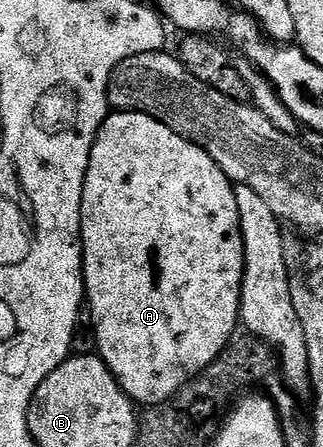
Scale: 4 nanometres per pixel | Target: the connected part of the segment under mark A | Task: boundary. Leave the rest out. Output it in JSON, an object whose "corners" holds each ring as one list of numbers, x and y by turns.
{"corners":[[113,111,102,122,102,126,96,131,96,140,92,144,90,150,90,166,86,170,86,182,82,190,82,222,80,223,80,237,82,238,82,246,84,247,84,290,86,293,87,311,92,311,91,327,96,332,96,352,109,370,112,371,112,377,115,378,121,390,126,393,128,399,140,406,155,406,157,404,167,404,183,389,184,385,197,379,200,373,207,372,211,364,215,364,224,352,225,346,232,339,237,331,238,325,241,323,240,318,240,295,242,294,242,278,244,277,244,243,242,242,242,230,240,229,240,215,238,214,238,198,236,197,236,188,231,180,228,179,220,167,218,162,214,162,214,158,210,158,210,154,206,154,206,150,202,150,198,145,191,144,186,138,182,138,178,134,174,134,174,130,167,128,162,122,158,122,153,116,148,116,144,112,121,112]]}

